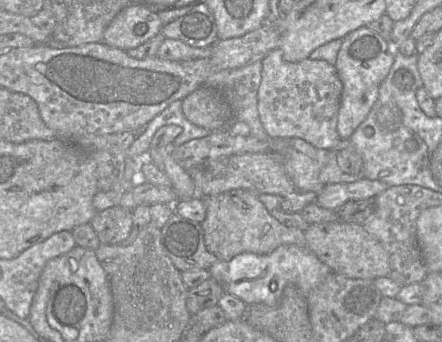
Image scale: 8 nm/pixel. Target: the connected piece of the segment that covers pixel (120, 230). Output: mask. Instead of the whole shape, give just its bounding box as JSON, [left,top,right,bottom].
[90,206,132,245]

